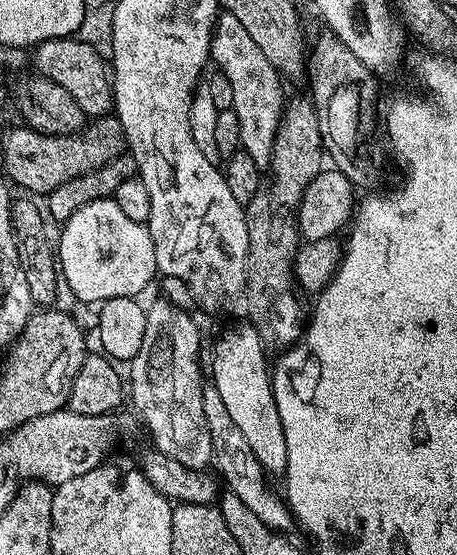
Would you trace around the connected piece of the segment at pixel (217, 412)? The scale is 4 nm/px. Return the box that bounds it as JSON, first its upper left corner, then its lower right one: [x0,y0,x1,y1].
[203,385,294,531]

